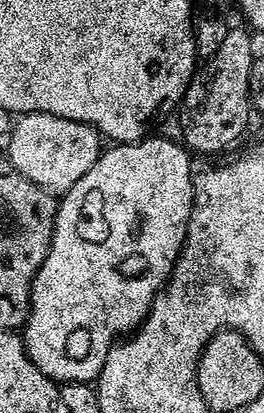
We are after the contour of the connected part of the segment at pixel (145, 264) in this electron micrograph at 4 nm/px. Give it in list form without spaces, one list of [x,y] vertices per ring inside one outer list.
[[[148,135],[142,140],[135,140],[132,144],[115,144],[104,147],[100,151],[97,162],[89,166],[89,170],[70,190],[62,193],[55,210],[55,219],[51,226],[49,247],[45,258],[39,263],[39,269],[31,278],[31,291],[29,293],[29,307],[27,318],[21,325],[21,339],[27,347],[29,358],[41,374],[45,374],[50,380],[59,384],[69,382],[95,382],[99,379],[99,371],[109,354],[112,344],[128,334],[134,333],[142,324],[147,312],[151,309],[151,303],[159,289],[167,282],[167,277],[175,269],[175,259],[179,257],[179,251],[183,248],[183,240],[187,237],[187,219],[191,216],[191,203],[195,197],[195,185],[193,183],[193,171],[191,172],[192,153],[178,139],[166,140],[163,136]]]

